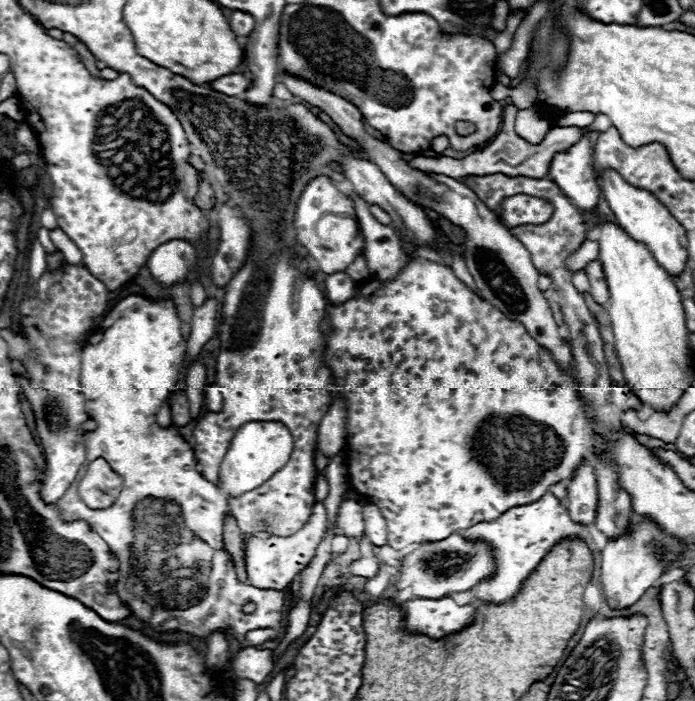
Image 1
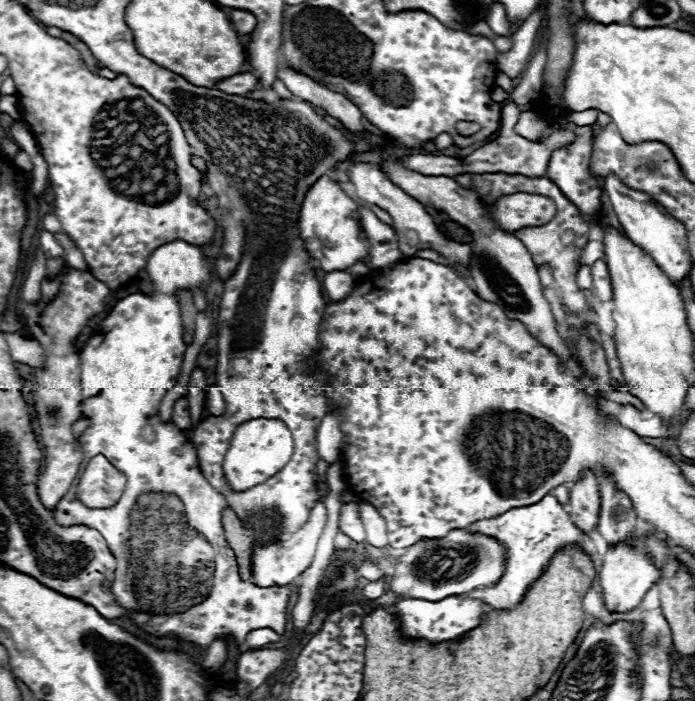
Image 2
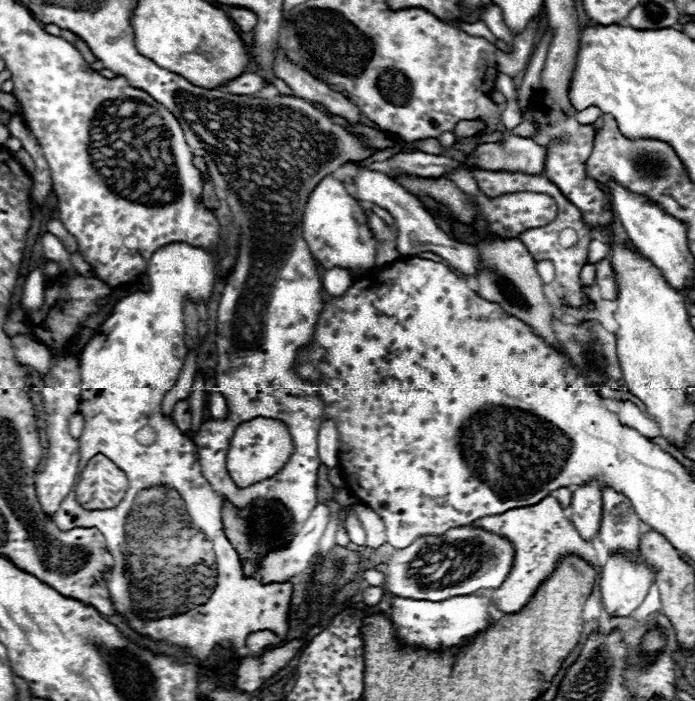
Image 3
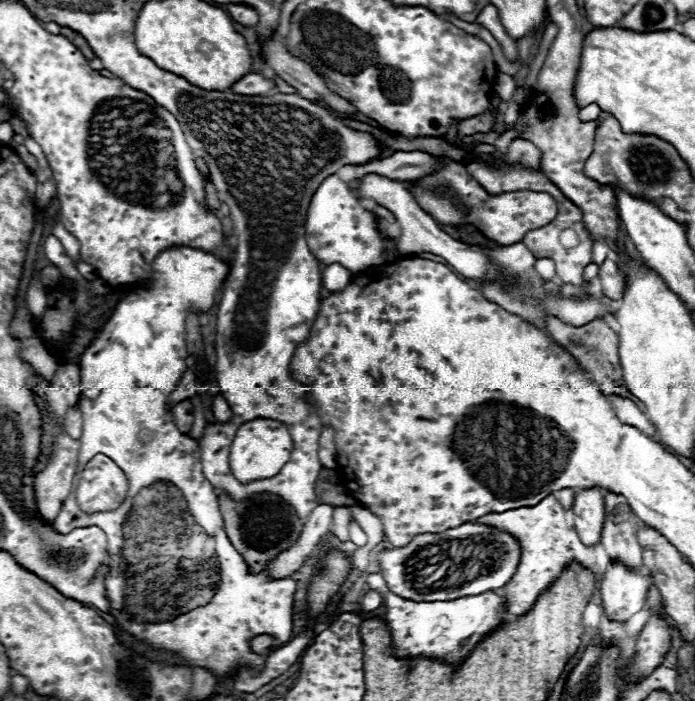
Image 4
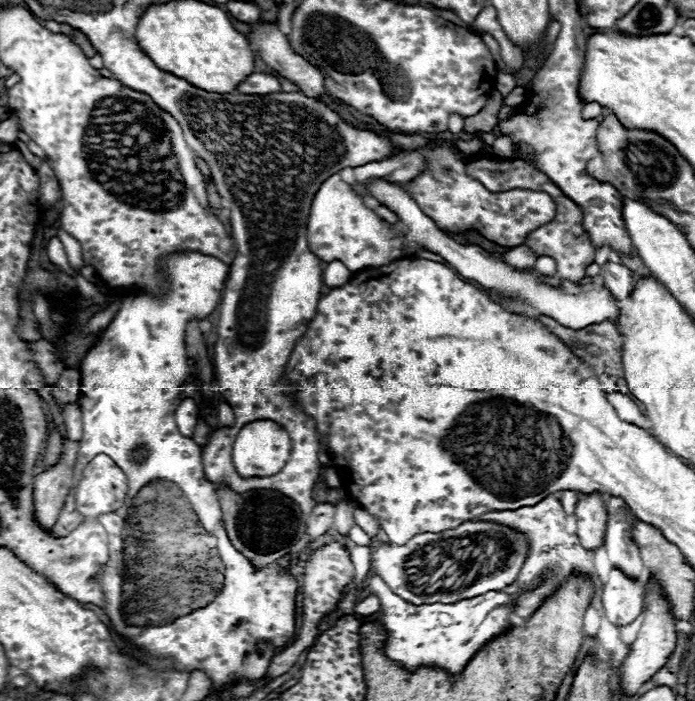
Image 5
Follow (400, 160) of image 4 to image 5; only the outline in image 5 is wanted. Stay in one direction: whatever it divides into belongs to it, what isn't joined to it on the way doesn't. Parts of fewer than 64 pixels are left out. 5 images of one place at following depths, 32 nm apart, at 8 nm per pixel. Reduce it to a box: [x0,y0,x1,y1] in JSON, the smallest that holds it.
[354,152,424,184]

